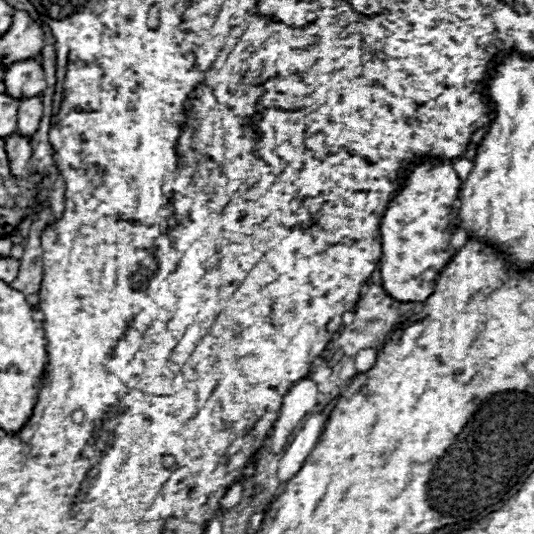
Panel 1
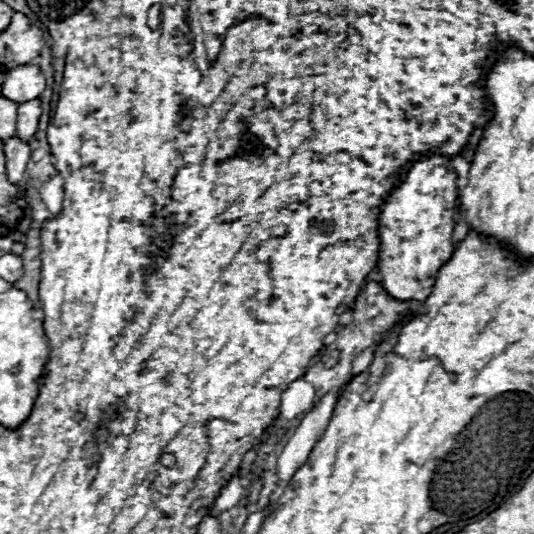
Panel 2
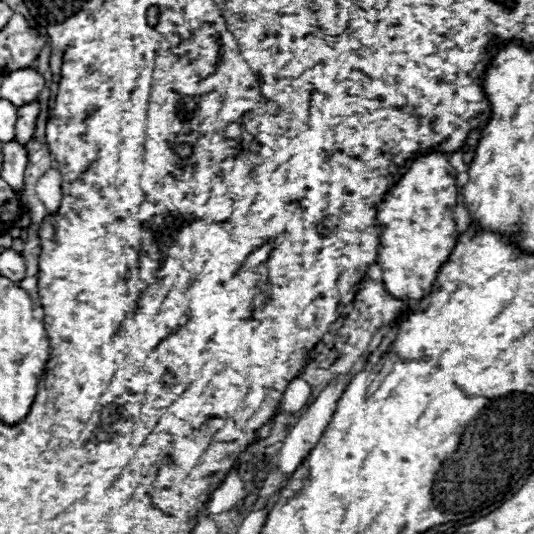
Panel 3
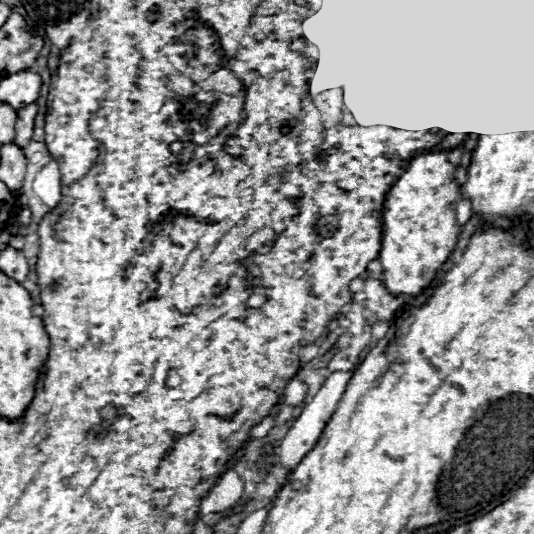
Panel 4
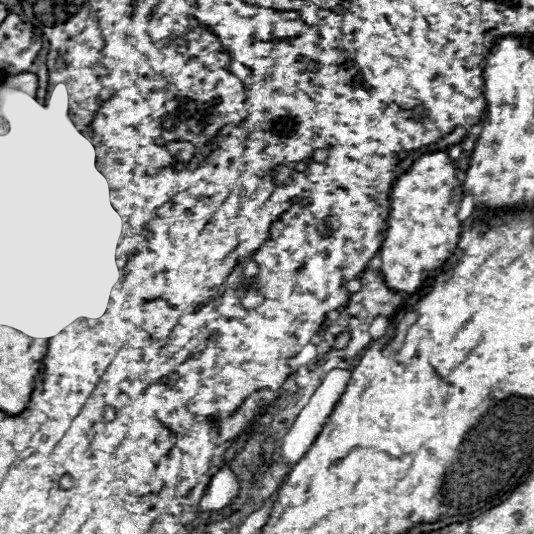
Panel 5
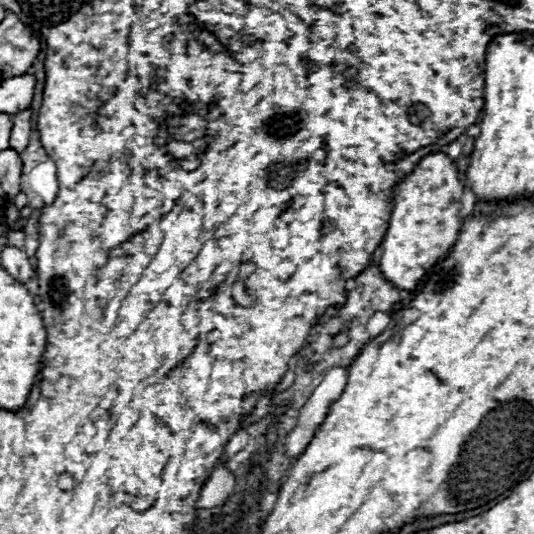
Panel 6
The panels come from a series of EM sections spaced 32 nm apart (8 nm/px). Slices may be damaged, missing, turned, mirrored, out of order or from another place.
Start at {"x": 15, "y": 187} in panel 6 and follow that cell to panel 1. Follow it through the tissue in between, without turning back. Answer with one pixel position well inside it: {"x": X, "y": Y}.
{"x": 19, "y": 149}

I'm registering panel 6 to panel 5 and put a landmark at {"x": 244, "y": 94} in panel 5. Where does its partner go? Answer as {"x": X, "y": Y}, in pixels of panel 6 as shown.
{"x": 244, "y": 94}

